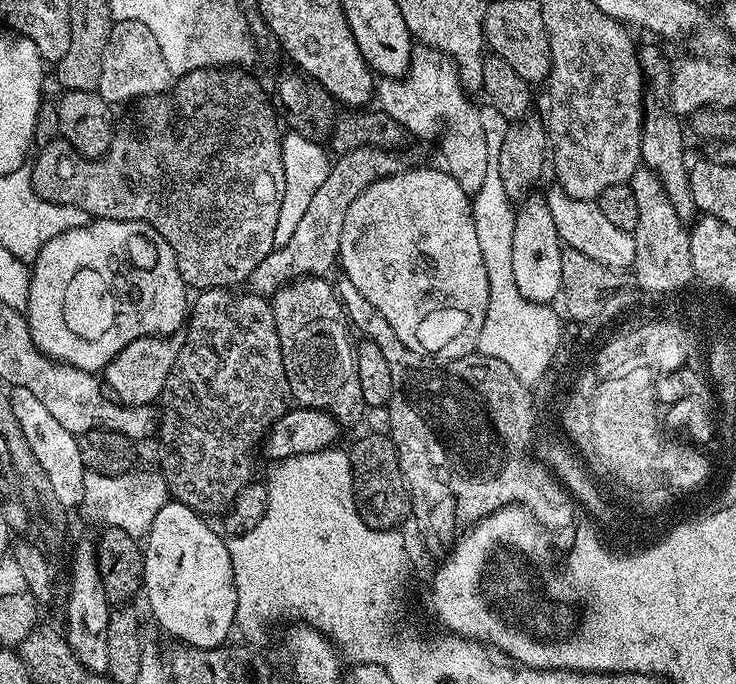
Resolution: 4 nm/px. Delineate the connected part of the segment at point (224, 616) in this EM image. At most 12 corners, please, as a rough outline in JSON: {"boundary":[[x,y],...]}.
{"boundary":[[169,499],[143,595],[164,632],[218,648],[237,627],[225,537]]}

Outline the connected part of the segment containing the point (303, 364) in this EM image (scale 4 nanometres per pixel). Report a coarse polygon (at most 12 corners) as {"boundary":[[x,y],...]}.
{"boundary":[[327,279],[271,297],[293,401],[341,426],[366,405]]}

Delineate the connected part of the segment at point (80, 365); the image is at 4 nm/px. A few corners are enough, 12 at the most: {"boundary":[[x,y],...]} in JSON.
{"boundary":[[89,219],[31,261],[50,359],[99,373],[185,327],[190,292],[140,220]]}

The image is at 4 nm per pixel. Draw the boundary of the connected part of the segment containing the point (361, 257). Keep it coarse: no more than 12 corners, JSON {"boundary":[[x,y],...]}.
{"boundary":[[411,168],[350,202],[338,264],[407,348],[477,351],[472,202]]}

